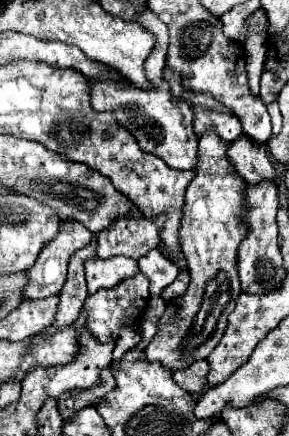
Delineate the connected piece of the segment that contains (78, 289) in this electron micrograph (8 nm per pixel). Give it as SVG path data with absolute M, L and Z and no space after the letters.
M94 236L88 246L84 246L70 258L68 280L58 294L60 296L60 314L56 314L56 322L48 330L56 330L56 326L68 326L68 322L72 322L72 318L76 318L76 314L80 312L80 306L84 304L84 298L88 296L86 278L84 278L84 262L88 262L90 258L98 258L96 246L98 246L98 242Z

